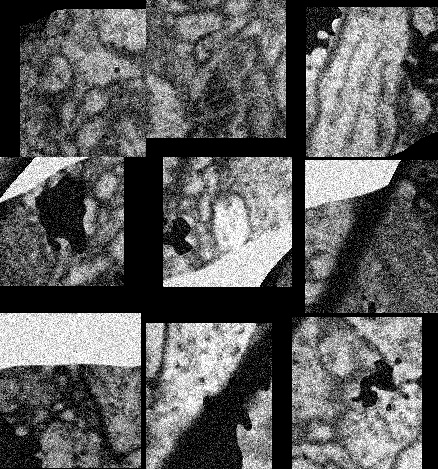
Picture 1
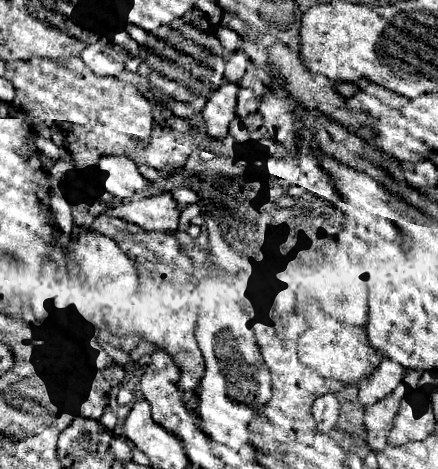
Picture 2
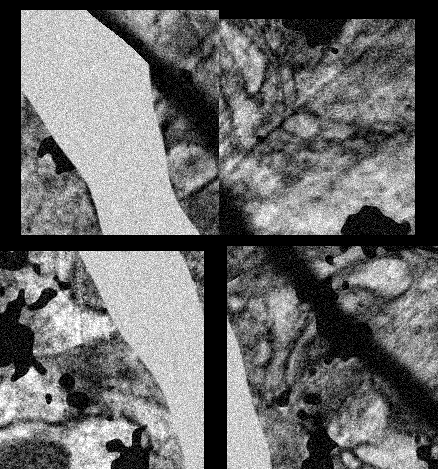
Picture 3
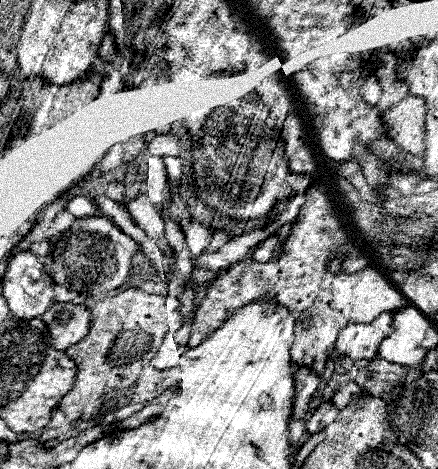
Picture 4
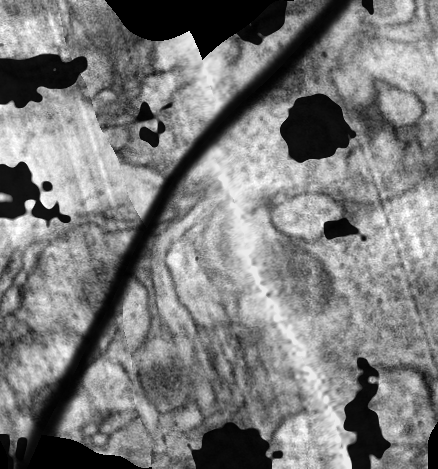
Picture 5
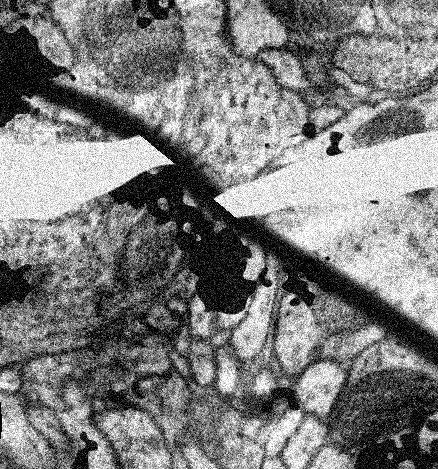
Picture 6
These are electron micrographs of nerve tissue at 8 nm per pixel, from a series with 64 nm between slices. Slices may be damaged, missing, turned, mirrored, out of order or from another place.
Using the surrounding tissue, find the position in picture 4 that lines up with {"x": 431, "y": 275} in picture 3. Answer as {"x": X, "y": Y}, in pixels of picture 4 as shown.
{"x": 148, "y": 388}

